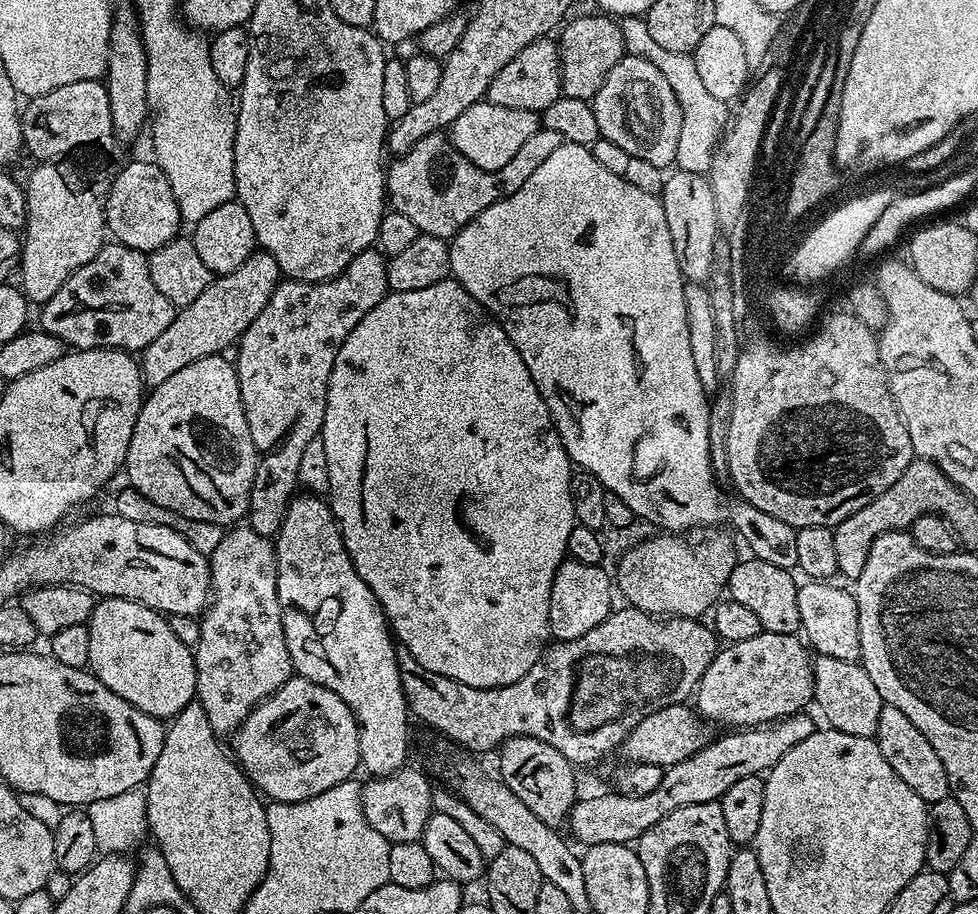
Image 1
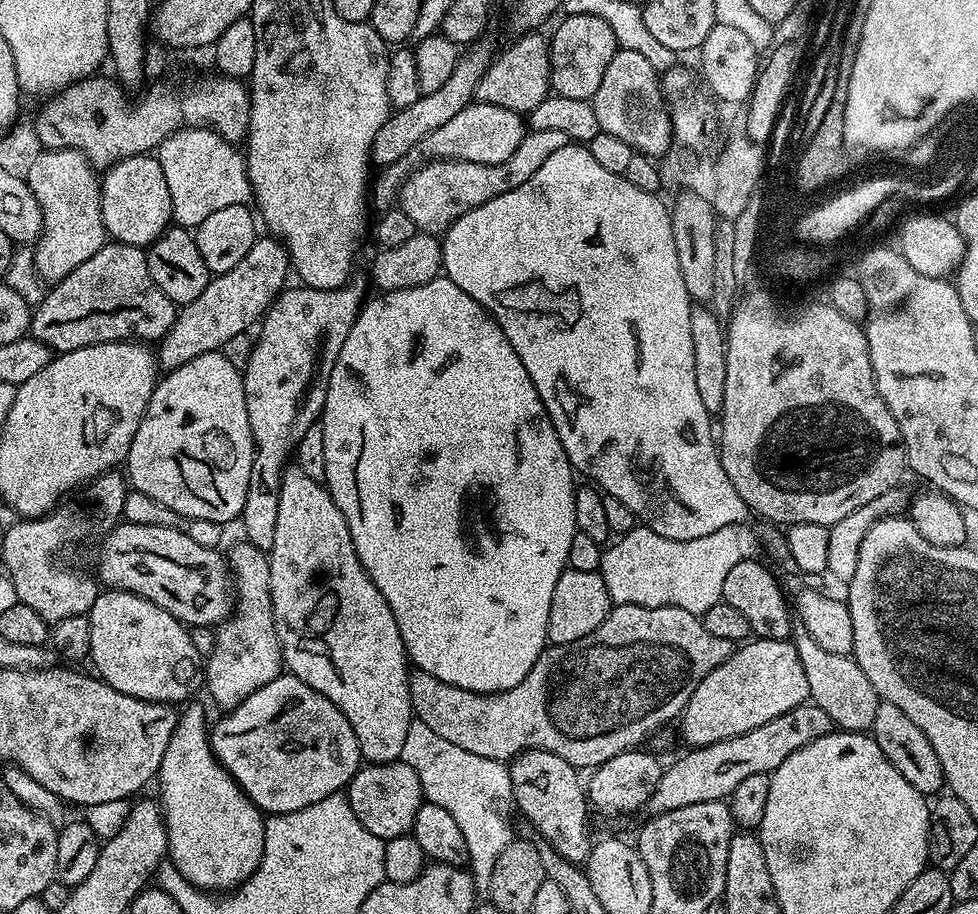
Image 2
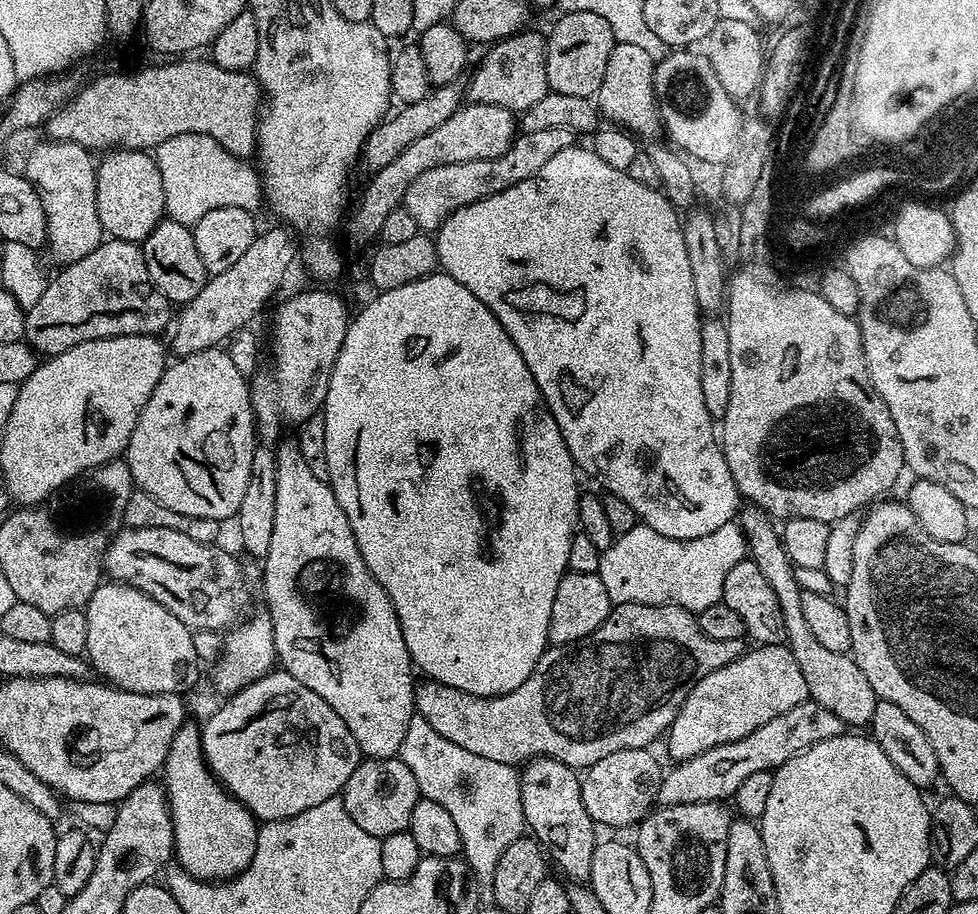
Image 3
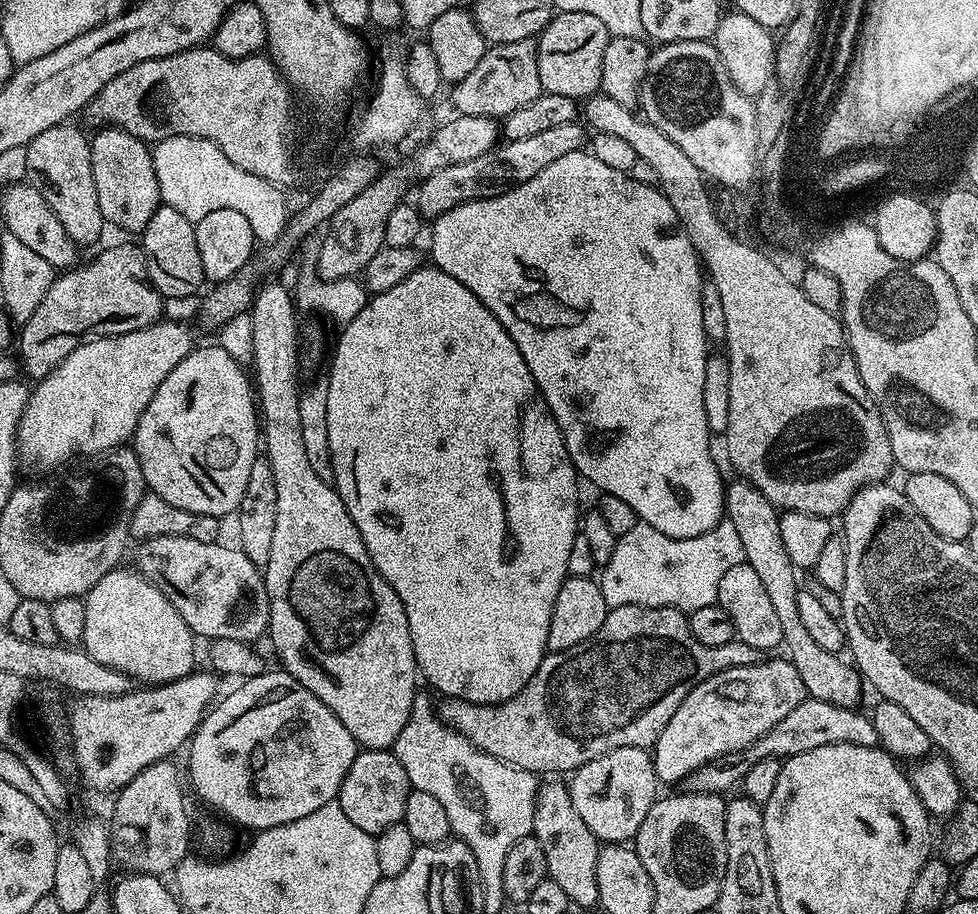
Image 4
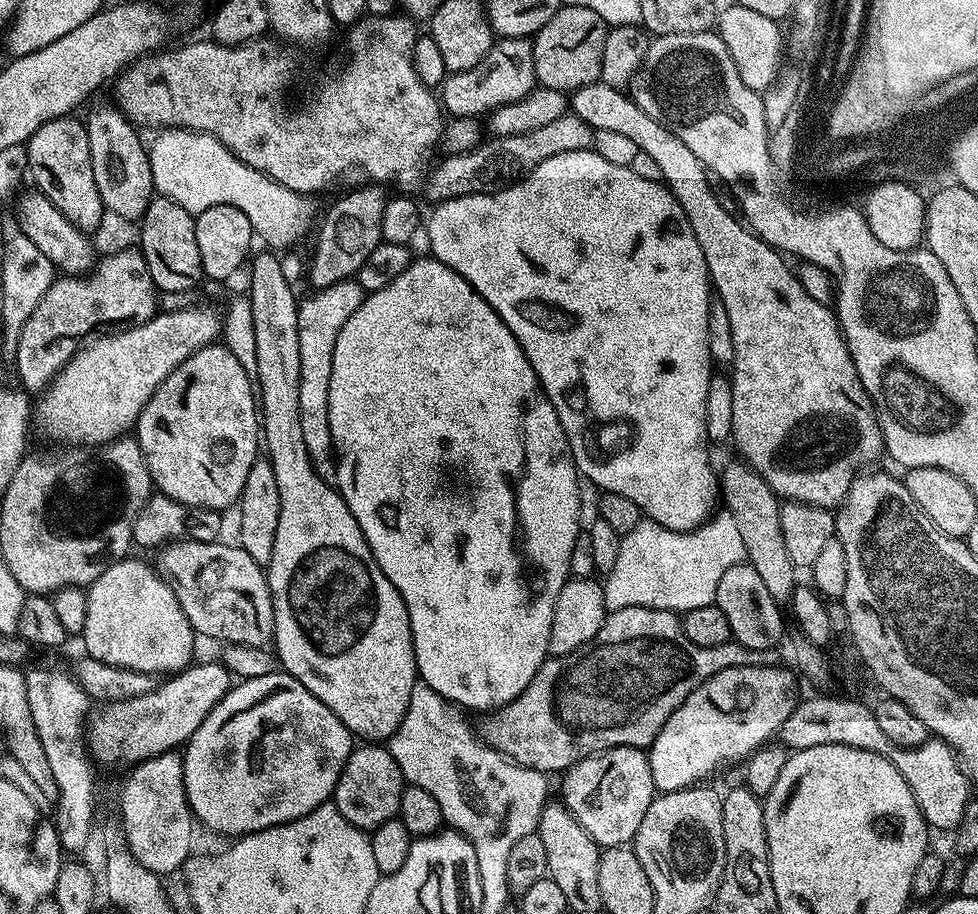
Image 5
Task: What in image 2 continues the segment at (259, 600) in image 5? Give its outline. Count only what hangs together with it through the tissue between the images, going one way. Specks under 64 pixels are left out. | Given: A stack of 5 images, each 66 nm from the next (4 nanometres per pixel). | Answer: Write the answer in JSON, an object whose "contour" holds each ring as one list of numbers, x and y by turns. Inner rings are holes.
{"contour":[[120,522,99,542,100,557,96,560,99,583,105,589,129,592,154,602,185,626,216,626,230,615,230,569,223,555,215,548,198,546,194,538,186,538,177,528,142,526]]}

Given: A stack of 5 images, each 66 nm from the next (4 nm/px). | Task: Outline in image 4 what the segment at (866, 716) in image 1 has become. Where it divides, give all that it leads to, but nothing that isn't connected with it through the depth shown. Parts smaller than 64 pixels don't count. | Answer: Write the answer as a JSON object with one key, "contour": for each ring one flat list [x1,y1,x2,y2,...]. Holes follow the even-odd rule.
{"contour":[[736,478,733,481,733,484,731,481,724,490,726,519,732,523,734,530,738,530,738,539,742,541,742,550,744,551,743,563,750,565,757,572,762,587,766,589,766,595,770,598,770,603,774,605,774,610,778,614,778,622,782,622,782,638,784,639,782,648,783,651,788,651,785,653,787,659,791,660,794,670,798,670,798,675,804,683,805,693,813,700,830,702,834,706,856,708,860,700,860,684,862,685,859,671,847,659,844,661,843,655,830,650,822,650,822,646,818,646,818,642,814,642,814,638,810,638,806,626,802,626,802,618,798,618,798,598,796,595,801,592,802,588,800,584,796,585,798,569,790,562,790,554,786,554,786,546,782,543,781,513,768,501,766,494,762,494,762,490,758,490,748,480]]}

